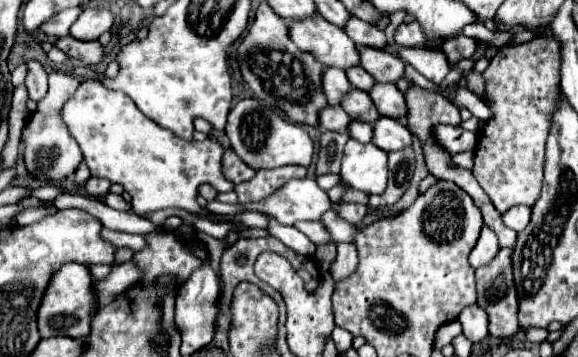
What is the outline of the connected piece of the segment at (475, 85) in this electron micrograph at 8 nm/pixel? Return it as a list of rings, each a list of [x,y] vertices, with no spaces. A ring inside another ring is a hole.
[[[466,70],[466,72],[462,72],[462,76],[468,82],[468,90],[474,92],[478,98],[482,98],[486,102],[486,88],[484,88],[482,74],[480,72],[474,72],[474,70]]]

